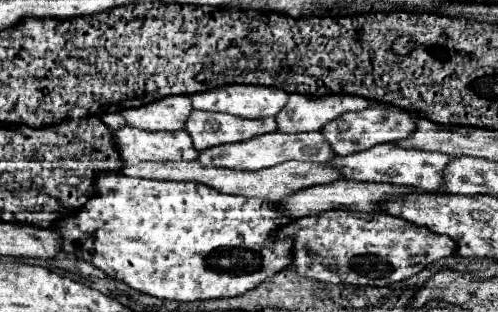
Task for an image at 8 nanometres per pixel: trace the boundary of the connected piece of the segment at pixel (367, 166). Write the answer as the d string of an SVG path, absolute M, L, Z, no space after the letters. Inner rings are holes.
M395 144L373 146L371 150L363 150L363 154L351 154L347 158L337 158L331 164L343 166L343 174L347 180L363 180L363 182L389 182L389 184L405 184L417 186L423 190L437 190L443 186L443 170L455 156L441 152L421 152L421 150L405 150Z

